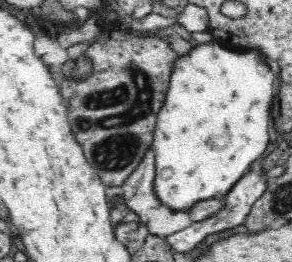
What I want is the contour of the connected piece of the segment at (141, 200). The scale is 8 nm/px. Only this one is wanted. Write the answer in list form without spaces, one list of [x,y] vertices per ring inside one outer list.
[[[153,148],[145,152],[141,162],[126,176],[121,184],[127,206],[135,212],[142,223],[149,218],[149,211],[162,202],[155,191],[156,161]]]

